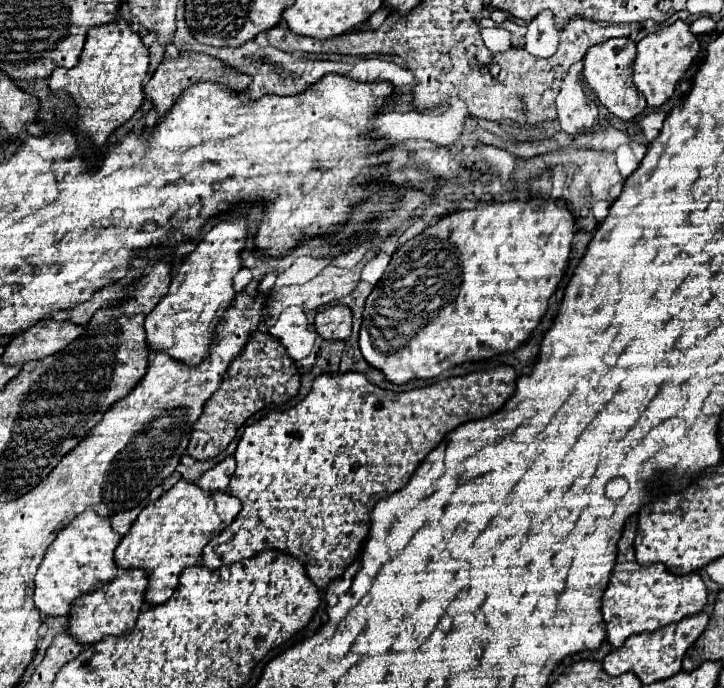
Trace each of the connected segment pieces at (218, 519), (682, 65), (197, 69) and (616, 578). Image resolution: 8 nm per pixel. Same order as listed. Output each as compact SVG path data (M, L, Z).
M180 480L156 502L142 508L130 532L116 548L120 568L144 568L148 574L146 600L164 604L176 590L180 572L198 562L202 548L218 536L242 510L242 502L228 492L206 492L198 484Z
M676 20L674 24L660 28L648 34L646 38L642 38L636 50L638 52L634 62L634 84L644 94L650 108L660 108L674 94L678 80L684 76L684 72L696 58L700 50L700 42L682 20Z
M182 54L178 58L166 58L162 60L162 64L156 68L156 72L152 74L152 78L148 80L148 84L144 86L144 98L152 104L152 108L156 110L158 118L162 120L168 110L174 106L174 102L178 100L178 96L188 90L190 86L198 84L198 82L216 82L218 86L226 86L232 88L234 92L244 92L250 86L248 76L240 74L238 70L228 70L228 66L222 66L220 60L206 56L206 54Z
M632 516L624 528L618 542L618 560L612 570L608 588L602 596L602 616L606 622L606 638L614 648L620 648L624 640L638 632L652 632L670 622L680 622L686 616L694 616L704 610L708 600L708 590L698 572L684 576L670 574L664 564L640 566L634 558L634 538L636 538L636 516Z

